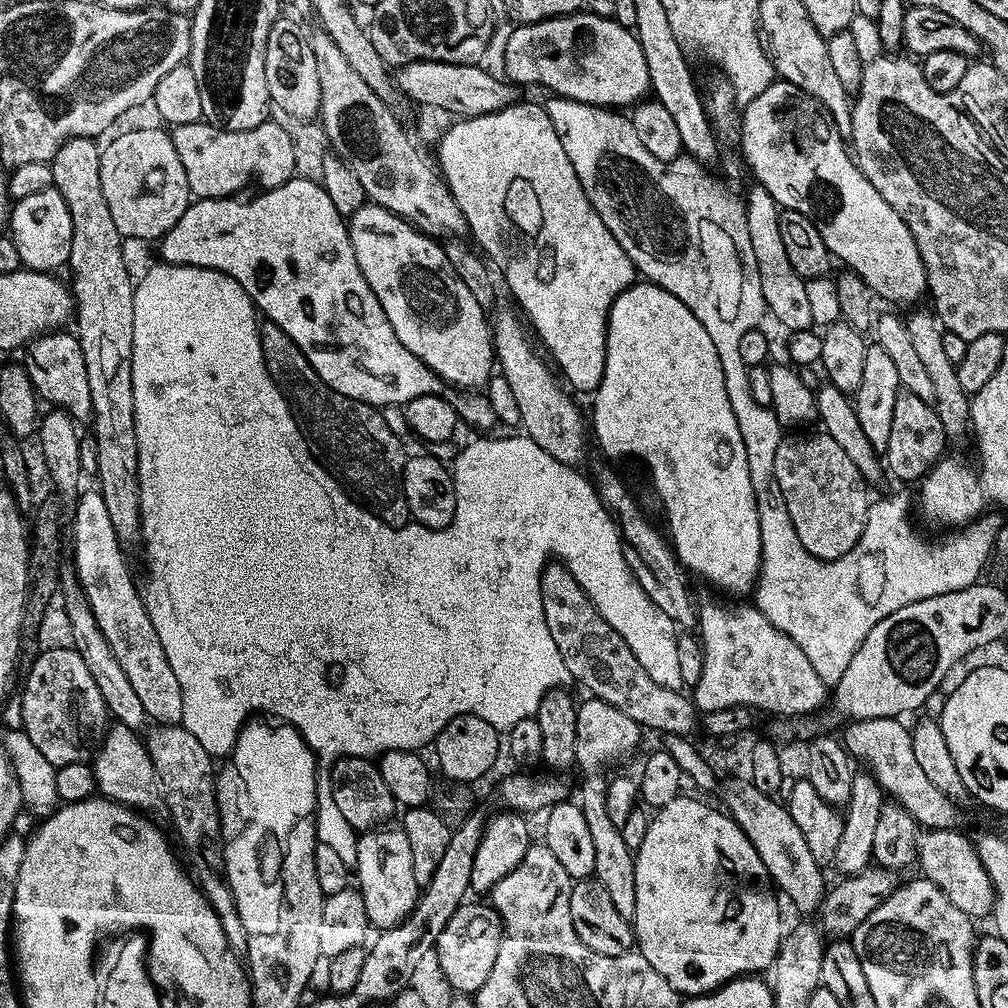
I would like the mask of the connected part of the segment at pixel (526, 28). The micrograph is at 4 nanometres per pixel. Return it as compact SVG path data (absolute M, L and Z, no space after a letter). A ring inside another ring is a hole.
M579 10L570 13L568 16L550 17L548 20L536 21L533 24L521 24L513 27L513 32L509 34L508 41L504 44L504 72L503 75L509 81L521 82L520 80L564 80L572 72L572 56L588 56L588 76L592 80L600 80L600 84L604 87L603 103L613 110L624 110L629 106L635 106L645 99L650 92L650 74L646 70L646 54L642 54L642 46L638 42L635 31L631 27L628 28L624 24L619 24L619 19L611 16L599 16L587 10Z

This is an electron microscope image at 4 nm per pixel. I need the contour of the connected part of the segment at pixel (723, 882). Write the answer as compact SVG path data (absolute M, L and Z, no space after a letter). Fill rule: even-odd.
M684 794L675 796L666 807L659 809L649 819L646 836L642 839L640 848L635 849L636 915L634 917L634 940L638 945L640 955L646 958L646 962L650 962L650 966L654 966L654 970L658 970L658 974L662 974L662 978L666 978L666 982L670 982L674 991L691 998L714 992L723 984L728 984L739 977L760 974L760 971L763 973L765 970L771 969L780 949L782 930L780 932L780 904L776 901L777 893L775 891L768 892L770 881L766 866L760 857L759 847L750 842L750 838L736 825L736 821L731 816L723 811L720 813L715 812L712 808L707 808L700 800L687 800L686 796Z

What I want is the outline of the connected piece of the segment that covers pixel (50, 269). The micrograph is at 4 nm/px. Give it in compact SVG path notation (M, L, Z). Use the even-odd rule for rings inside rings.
M56 187L30 194L27 198L15 201L10 208L10 235L14 246L18 246L18 258L25 269L34 272L55 273L55 268L64 268L70 258L72 223L66 198Z

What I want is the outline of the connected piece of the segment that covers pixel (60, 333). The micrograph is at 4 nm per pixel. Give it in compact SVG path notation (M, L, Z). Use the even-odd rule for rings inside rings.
M53 330L37 336L27 345L22 365L32 387L43 399L45 396L49 400L49 405L63 408L77 422L88 422L92 419L92 403L90 381L86 378L86 358L82 358L79 339L71 331L64 331L68 330Z

